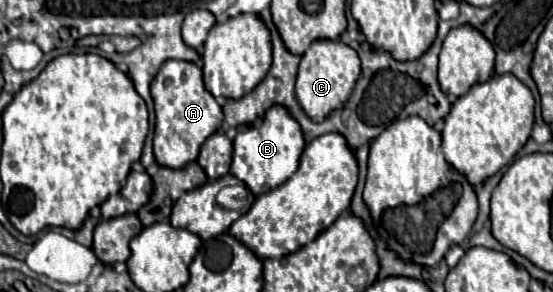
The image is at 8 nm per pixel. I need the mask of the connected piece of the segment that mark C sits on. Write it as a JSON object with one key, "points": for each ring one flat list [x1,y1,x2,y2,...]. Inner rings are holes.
{"points":[[330,39,314,41,302,55,302,61,298,67,296,99,302,105,304,113,314,123,320,123,332,111,342,109,348,103,358,75,360,75,360,57,352,47,348,47,342,41,330,41]]}

